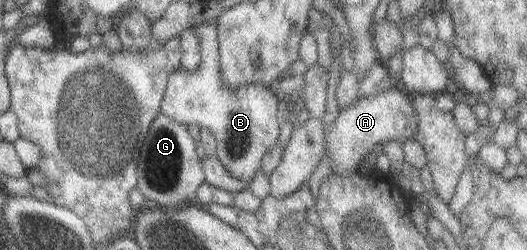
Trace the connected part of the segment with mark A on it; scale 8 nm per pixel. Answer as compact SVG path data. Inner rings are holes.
M391 87L377 95L358 97L346 108L340 108L334 120L324 128L323 147L329 160L328 175L357 172L361 160L372 154L371 149L387 140L412 139L416 119L410 104L411 94L401 87Z

